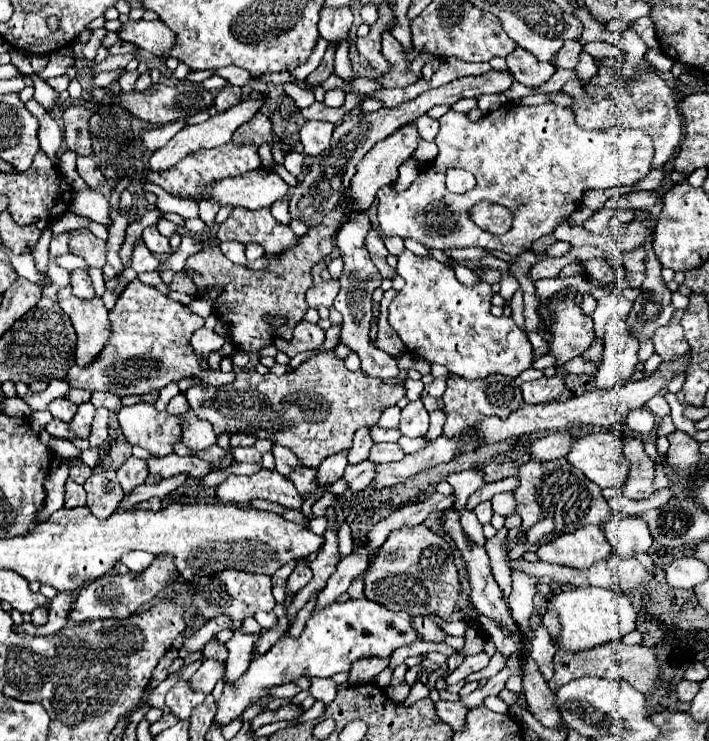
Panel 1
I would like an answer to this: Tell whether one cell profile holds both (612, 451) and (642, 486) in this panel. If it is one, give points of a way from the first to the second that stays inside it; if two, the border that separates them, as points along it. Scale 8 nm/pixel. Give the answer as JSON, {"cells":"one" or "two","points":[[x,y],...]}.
{"cells":"two","points":[[618,488],[626,481],[628,471],[630,470],[630,462],[623,454],[620,435]]}

